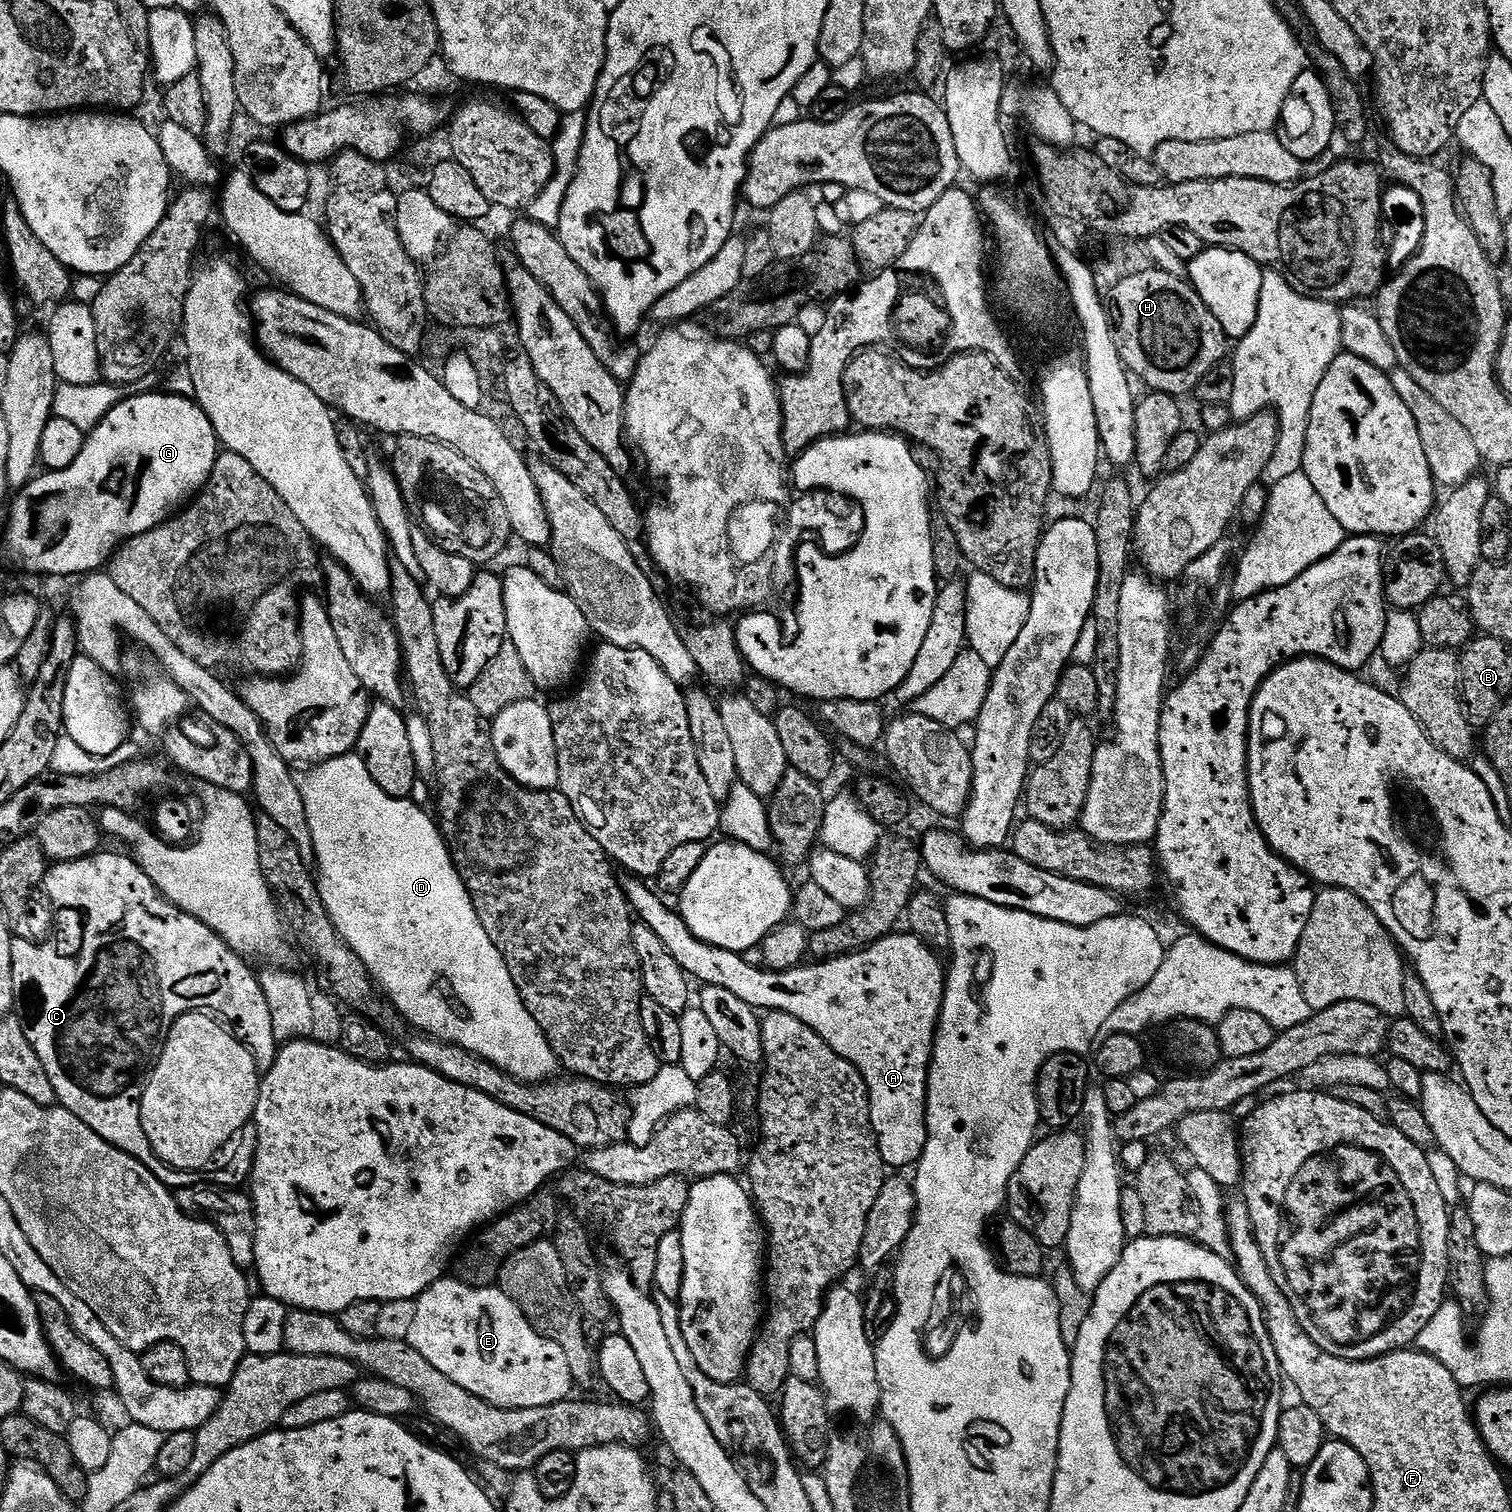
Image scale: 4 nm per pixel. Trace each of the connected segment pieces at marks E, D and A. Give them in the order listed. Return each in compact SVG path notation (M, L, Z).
M448 1278L423 1292L416 1300L416 1309L418 1315L414 1318L414 1327L410 1329L407 1343L418 1350L418 1354L422 1354L430 1366L450 1376L454 1382L458 1382L458 1386L462 1386L462 1390L490 1402L490 1406L526 1410L534 1406L550 1406L573 1395L570 1362L566 1362L562 1346L538 1334L522 1310L518 1310L518 1306L498 1286L475 1288L455 1278Z
M358 754L339 756L328 760L325 764L309 767L305 772L308 773L299 777L300 789L302 790L302 802L306 802L306 818L310 818L310 834L314 838L314 850L316 851L314 868L318 873L322 902L325 904L337 934L362 960L368 973L379 985L379 991L400 1011L401 1016L413 1029L419 1030L425 1036L433 1036L435 1040L445 1040L447 1044L462 1046L478 1054L486 1062L508 1072L516 1080L544 1082L555 1077L556 1068L558 1069L556 1052L546 1033L538 1026L538 1022L534 1022L530 1010L526 1010L514 986L514 978L504 961L504 955L496 949L494 942L490 942L490 934L482 930L482 922L478 922L474 902L470 898L467 886L464 885L464 879L456 869L456 861L452 858L448 842L444 839L437 821L433 817L431 820L418 805L412 804L411 799L399 800L386 794L386 790L382 790L382 786L378 786L378 782L370 778L370 770L366 770L366 762L362 762Z
M636 878L629 881L629 884L627 881L623 885L624 895L639 923L650 926L650 930L658 934L666 950L670 950L674 962L678 962L689 978L700 980L701 985L722 986L722 990L730 990L730 994L742 998L742 1002L757 1010L785 1012L798 1018L798 1022L806 1022L810 1030L817 1032L839 1056L846 1058L846 1062L850 1062L862 1074L868 1087L870 1118L876 1131L878 1150L885 1165L889 1169L896 1168L892 1170L904 1170L900 1168L911 1169L919 1164L920 1155L926 1150L928 1141L928 1068L932 1064L932 1047L936 1044L936 1028L940 1025L946 983L945 965L940 965L936 957L939 955L933 949L919 936L893 934L850 956L808 962L785 972L769 972L763 967L755 968L747 964L744 961L747 959L739 952L722 950L694 938L690 926L686 926L675 907L667 908L659 900L661 897L651 887L648 889L644 885L647 883Z

